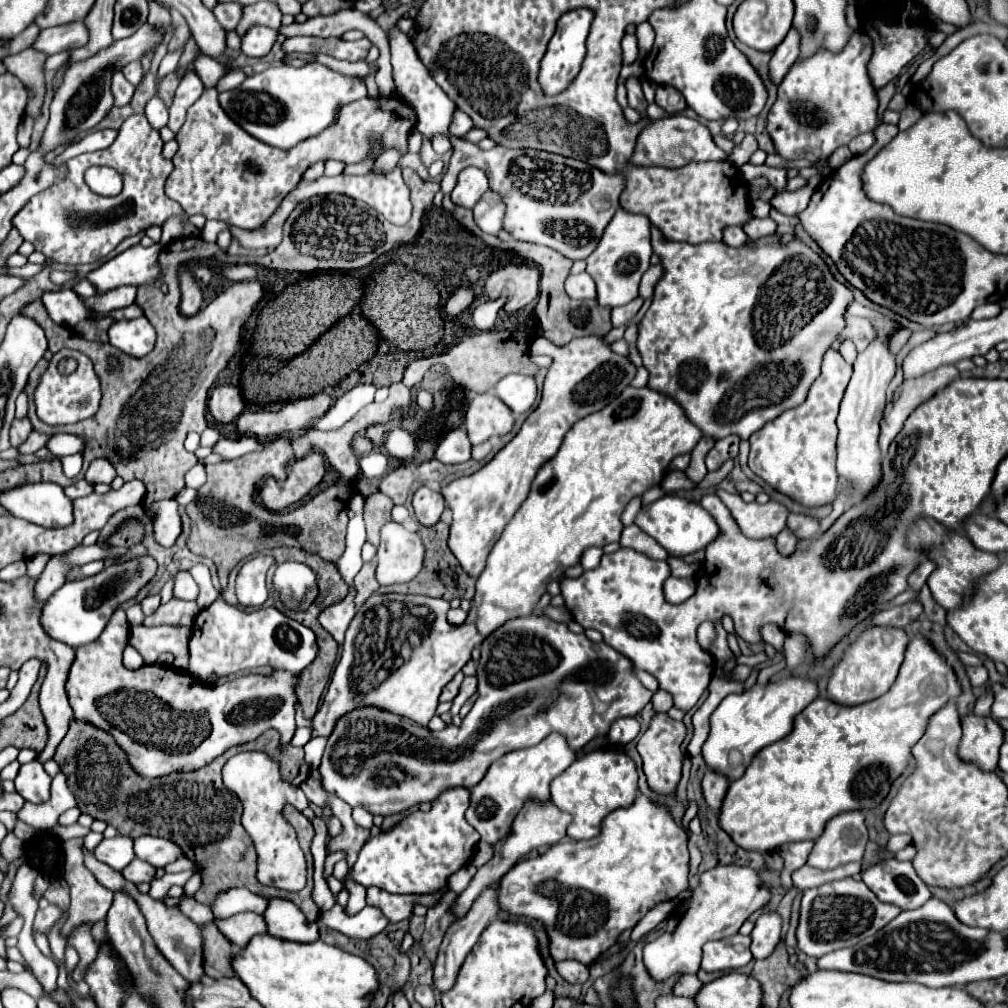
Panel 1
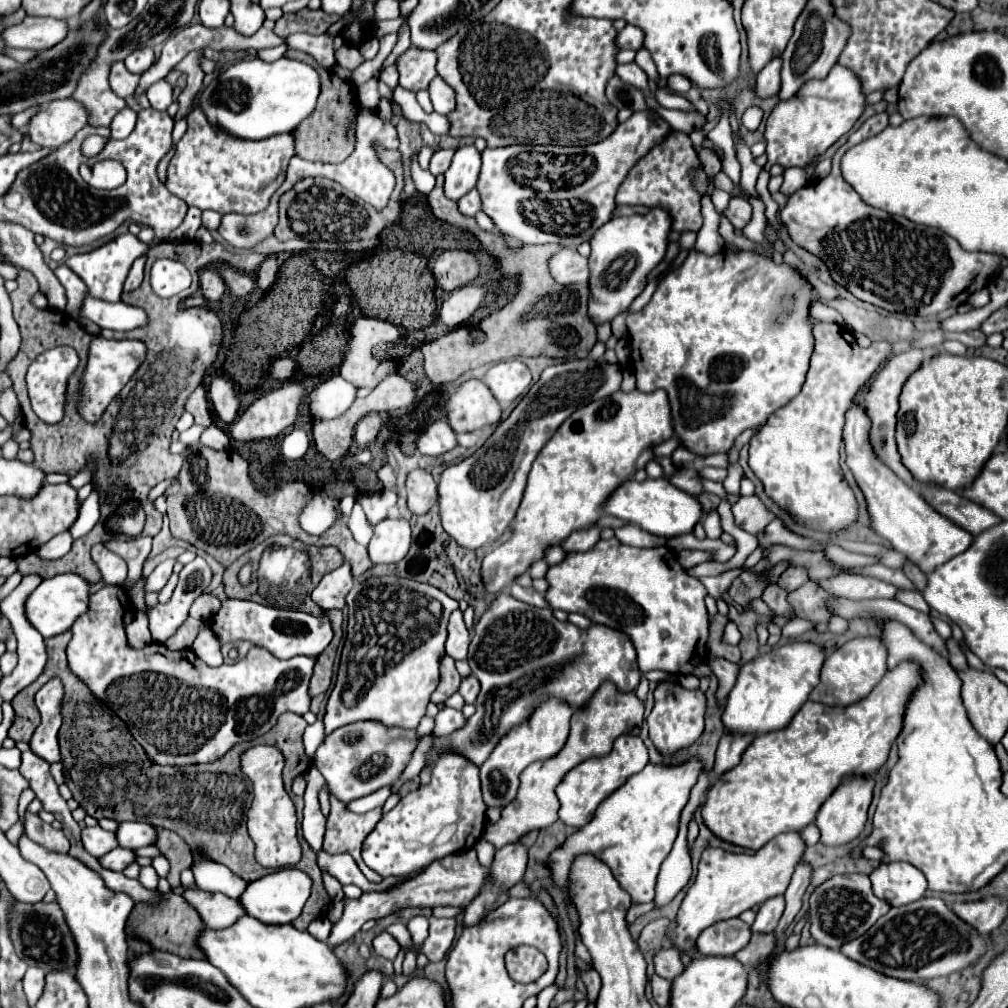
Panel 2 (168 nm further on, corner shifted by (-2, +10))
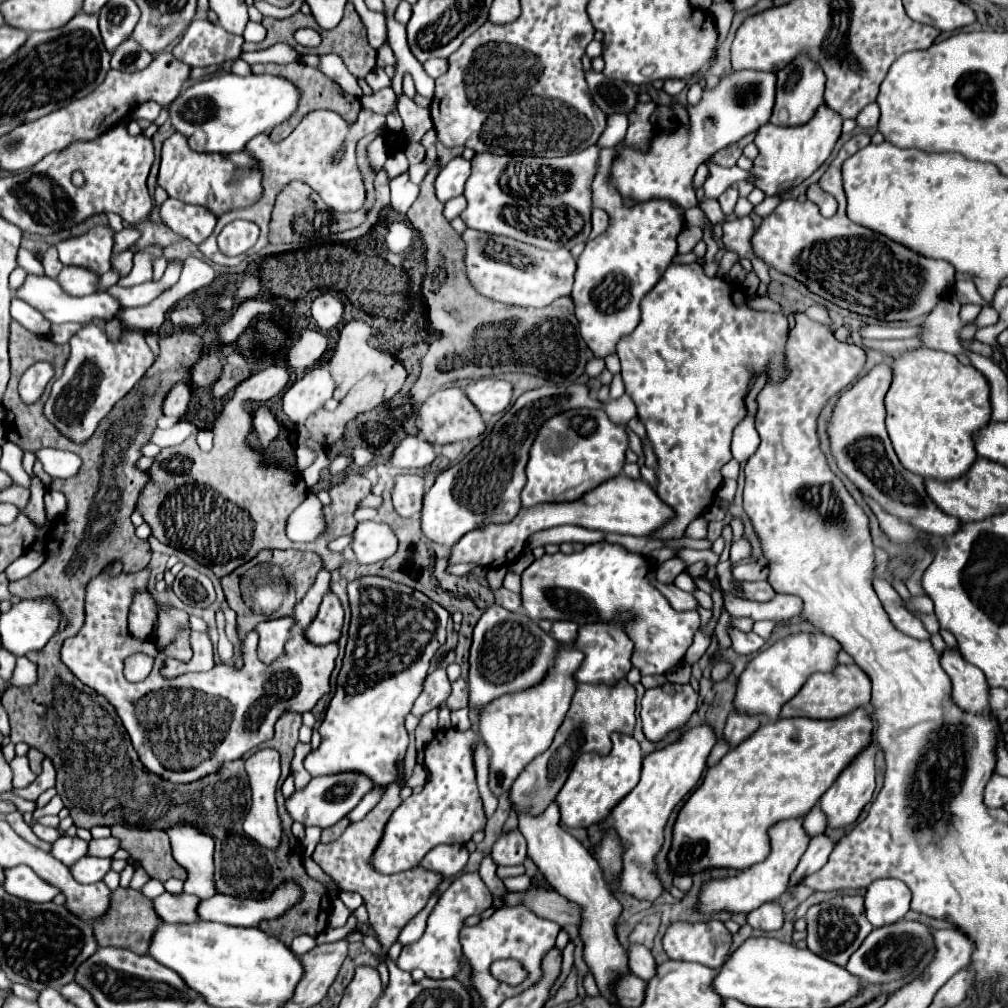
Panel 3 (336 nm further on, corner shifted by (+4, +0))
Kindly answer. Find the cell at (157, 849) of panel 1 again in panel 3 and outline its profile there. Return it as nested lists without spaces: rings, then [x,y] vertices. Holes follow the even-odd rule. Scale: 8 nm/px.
[[[113,836],[107,837],[107,839],[91,839],[87,855],[93,855],[93,857],[113,857],[113,853],[117,849],[119,849],[119,843]]]

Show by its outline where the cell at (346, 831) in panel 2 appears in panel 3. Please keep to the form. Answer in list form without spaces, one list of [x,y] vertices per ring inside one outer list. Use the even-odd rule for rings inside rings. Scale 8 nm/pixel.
[[[393,783],[389,785],[379,803],[357,823],[351,823],[345,833],[327,845],[317,845],[313,851],[313,861],[335,881],[339,891],[353,891],[359,893],[363,897],[363,905],[367,907],[369,913],[369,921],[371,927],[375,931],[375,937],[379,941],[379,945],[383,947],[383,951],[389,951],[389,947],[397,941],[401,929],[427,905],[429,895],[437,889],[437,885],[443,881],[441,873],[435,871],[427,871],[421,865],[415,865],[413,869],[395,873],[395,875],[383,875],[379,871],[375,871],[373,867],[369,867],[369,859],[373,857],[381,837],[383,837],[383,829],[389,821],[389,817],[393,815],[393,811],[401,805],[401,785]],[[399,923],[399,925],[393,925]]]

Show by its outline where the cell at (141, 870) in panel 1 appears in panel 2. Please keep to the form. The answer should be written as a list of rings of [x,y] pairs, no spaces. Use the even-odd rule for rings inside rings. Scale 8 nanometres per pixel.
[[[119,847],[119,849],[113,849],[111,853],[103,855],[99,861],[101,861],[101,865],[103,865],[105,869],[111,869],[111,871],[123,871],[127,865],[131,865],[131,863],[135,861],[135,853],[133,853],[131,849]]]

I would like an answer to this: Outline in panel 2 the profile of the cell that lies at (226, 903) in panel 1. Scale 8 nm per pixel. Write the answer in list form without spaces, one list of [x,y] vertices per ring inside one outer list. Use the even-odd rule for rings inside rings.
[[[195,857],[193,873],[195,873],[195,883],[199,889],[209,893],[223,893],[233,899],[239,899],[249,885],[245,879],[237,877],[227,867],[215,861],[207,861],[205,857]]]

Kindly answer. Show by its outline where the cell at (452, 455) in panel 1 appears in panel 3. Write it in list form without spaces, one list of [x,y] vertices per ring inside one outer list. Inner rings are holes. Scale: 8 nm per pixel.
[[[409,435],[397,443],[397,447],[391,453],[389,465],[401,467],[401,469],[413,469],[413,467],[427,467],[435,459],[435,449],[431,443],[425,443],[419,435]]]

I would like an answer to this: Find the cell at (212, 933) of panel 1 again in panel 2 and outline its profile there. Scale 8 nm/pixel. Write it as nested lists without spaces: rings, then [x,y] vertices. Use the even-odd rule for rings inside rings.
[[[175,893],[163,895],[163,903],[159,907],[135,905],[133,913],[127,921],[127,933],[139,935],[141,939],[149,941],[159,951],[175,953],[175,955],[187,957],[187,959],[205,959],[205,955],[203,955],[203,951],[199,949],[199,943],[197,943],[203,929],[205,929],[205,923],[199,917],[199,913],[185,901],[185,897],[175,895]]]

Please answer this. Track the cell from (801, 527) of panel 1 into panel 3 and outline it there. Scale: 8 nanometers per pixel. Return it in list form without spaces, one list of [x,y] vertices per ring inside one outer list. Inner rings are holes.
[[[745,539],[735,541],[735,543],[731,545],[731,557],[729,557],[729,561],[731,561],[731,563],[739,563],[739,561],[747,559],[749,553],[751,553],[751,547],[749,547],[749,543],[747,543]]]

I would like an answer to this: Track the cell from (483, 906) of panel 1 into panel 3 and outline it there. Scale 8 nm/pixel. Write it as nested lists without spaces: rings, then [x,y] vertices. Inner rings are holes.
[[[507,831],[495,843],[491,851],[497,865],[519,865],[527,857],[527,845],[521,831]]]

